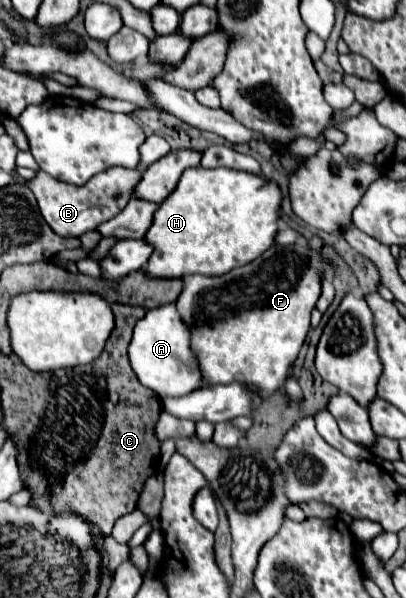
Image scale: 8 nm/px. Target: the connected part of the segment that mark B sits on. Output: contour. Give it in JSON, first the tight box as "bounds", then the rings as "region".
{"bounds":[29,168,141,236],"region":[[[107,168],[105,172],[99,172],[93,176],[85,186],[71,186],[65,182],[59,182],[45,172],[39,172],[33,180],[29,180],[29,188],[37,196],[39,210],[45,218],[45,222],[51,226],[51,230],[59,236],[83,236],[85,232],[95,230],[99,224],[111,220],[117,216],[129,202],[133,186],[139,182],[141,172],[129,170],[129,168]]]}

